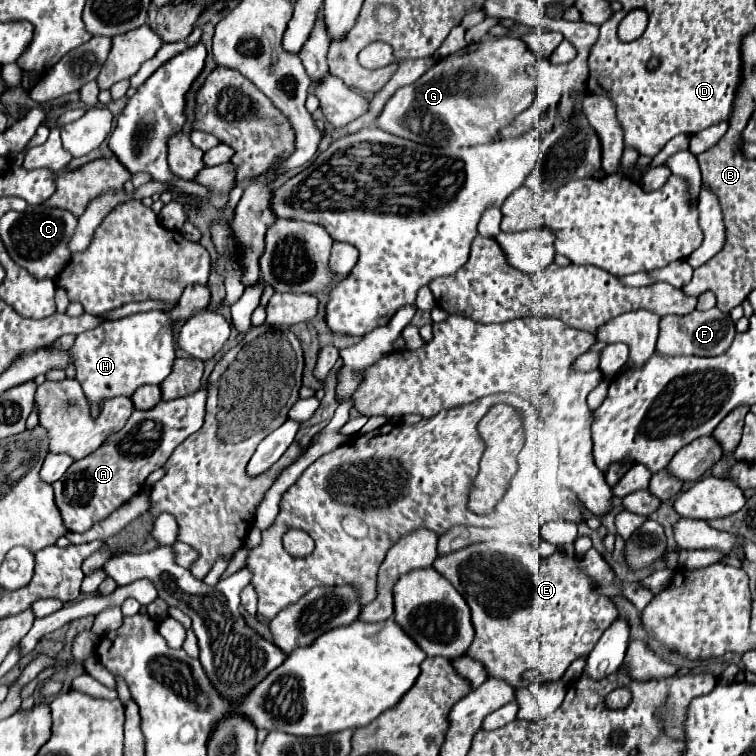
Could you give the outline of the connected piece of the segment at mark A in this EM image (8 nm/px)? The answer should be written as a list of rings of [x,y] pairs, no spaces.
[[[200,389],[194,395],[176,401],[162,401],[150,411],[134,411],[128,423],[114,433],[100,451],[76,461],[62,479],[52,483],[64,525],[74,533],[84,533],[138,495],[146,477],[164,467],[172,451],[202,427],[204,405],[206,389]]]

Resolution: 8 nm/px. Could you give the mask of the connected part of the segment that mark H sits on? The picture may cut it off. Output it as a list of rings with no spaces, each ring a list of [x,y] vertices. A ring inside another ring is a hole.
[[[148,311],[128,315],[118,321],[104,321],[100,323],[100,327],[84,331],[76,337],[72,355],[76,379],[80,381],[82,391],[88,397],[90,415],[96,417],[100,415],[100,407],[106,399],[118,395],[132,397],[138,387],[160,385],[172,373],[176,359],[174,321],[166,319],[164,311]]]

